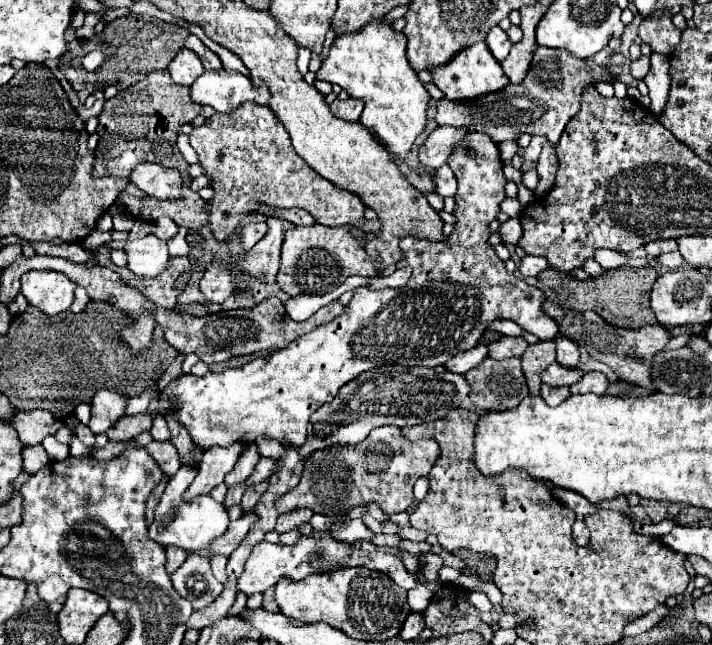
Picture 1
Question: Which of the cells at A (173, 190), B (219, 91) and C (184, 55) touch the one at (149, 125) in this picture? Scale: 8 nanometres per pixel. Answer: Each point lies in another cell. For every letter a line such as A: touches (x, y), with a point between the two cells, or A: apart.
A: touches (162, 166)
B: touches (191, 98)
C: touches (179, 84)

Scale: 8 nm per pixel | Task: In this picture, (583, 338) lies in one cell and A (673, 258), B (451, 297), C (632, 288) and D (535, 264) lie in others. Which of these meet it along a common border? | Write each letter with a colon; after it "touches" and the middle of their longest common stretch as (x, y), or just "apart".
A: apart
B: touches (550, 317)
C: touches (614, 325)
D: apart

